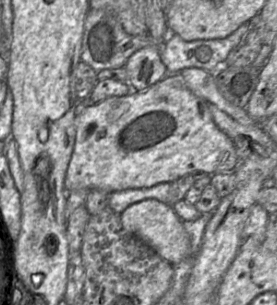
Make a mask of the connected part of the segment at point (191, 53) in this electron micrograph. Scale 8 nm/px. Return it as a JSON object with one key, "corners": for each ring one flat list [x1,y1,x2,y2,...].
{"corners":[[249,22,242,24,225,38,195,41,185,41,179,35,170,33,167,27,167,36,163,45,159,47,160,59,165,65,168,73,178,73,186,68,200,68,208,72,214,72,225,63,229,53,239,44,248,29,248,24]]}

